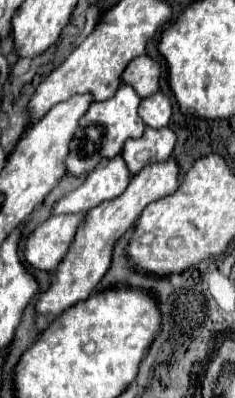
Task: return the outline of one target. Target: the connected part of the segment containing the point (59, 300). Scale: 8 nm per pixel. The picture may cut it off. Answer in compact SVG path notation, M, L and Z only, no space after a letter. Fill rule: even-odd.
M170 157L168 161L162 161L162 163L146 165L138 175L132 177L128 189L120 197L100 203L92 211L88 211L86 219L82 221L82 225L76 233L76 239L74 239L70 251L66 253L66 257L62 259L62 263L58 265L58 269L54 273L56 277L52 281L52 287L46 293L42 293L42 297L38 299L36 311L40 315L58 317L64 309L72 307L78 301L84 301L92 293L92 289L100 283L100 279L106 275L106 271L110 269L114 243L138 221L138 217L142 215L142 211L148 203L158 201L178 189L178 185L180 185L178 175L180 175L180 165L174 157Z

